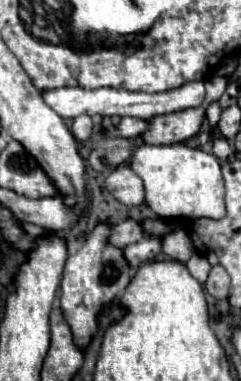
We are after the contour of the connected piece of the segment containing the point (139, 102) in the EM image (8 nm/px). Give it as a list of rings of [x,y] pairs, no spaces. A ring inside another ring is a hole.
[[[190,81],[178,89],[164,91],[164,93],[132,93],[126,89],[112,89],[112,87],[100,87],[100,89],[60,87],[60,89],[42,91],[44,103],[50,109],[54,109],[62,119],[74,119],[74,117],[86,113],[86,115],[102,115],[102,117],[112,117],[112,115],[126,117],[128,115],[128,117],[138,117],[138,119],[148,121],[148,119],[158,117],[158,115],[168,115],[168,113],[200,107],[204,101],[204,95],[206,95],[204,81]]]

